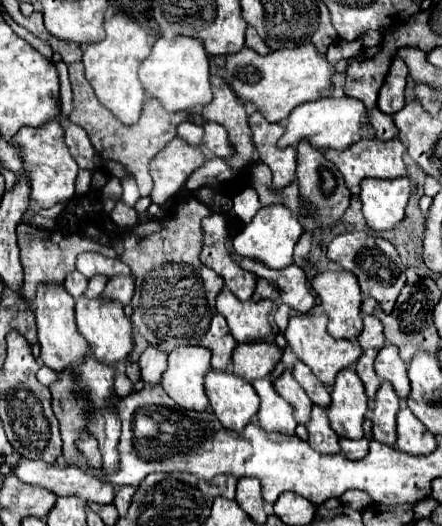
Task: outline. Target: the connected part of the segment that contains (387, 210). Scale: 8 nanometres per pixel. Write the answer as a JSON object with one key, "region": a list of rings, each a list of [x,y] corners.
{"region":[[[363,179],[361,203],[363,215],[371,231],[393,229],[403,217],[409,199],[409,179]]]}

